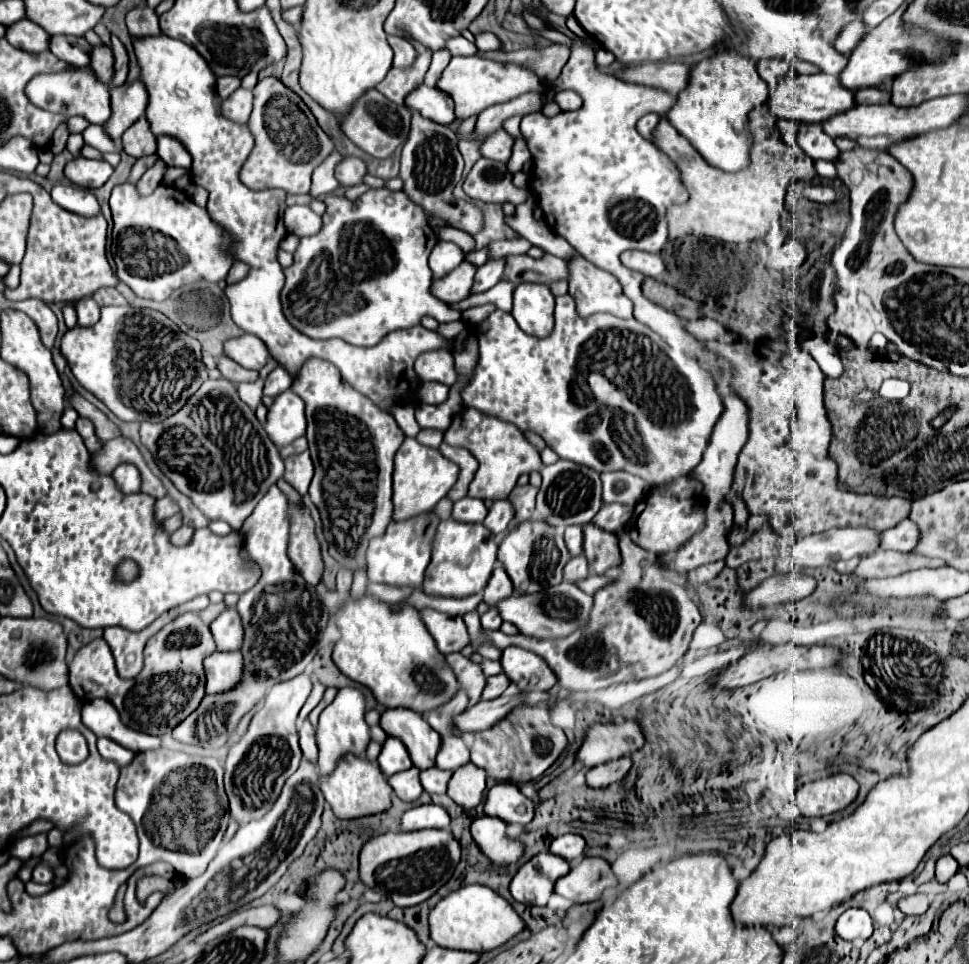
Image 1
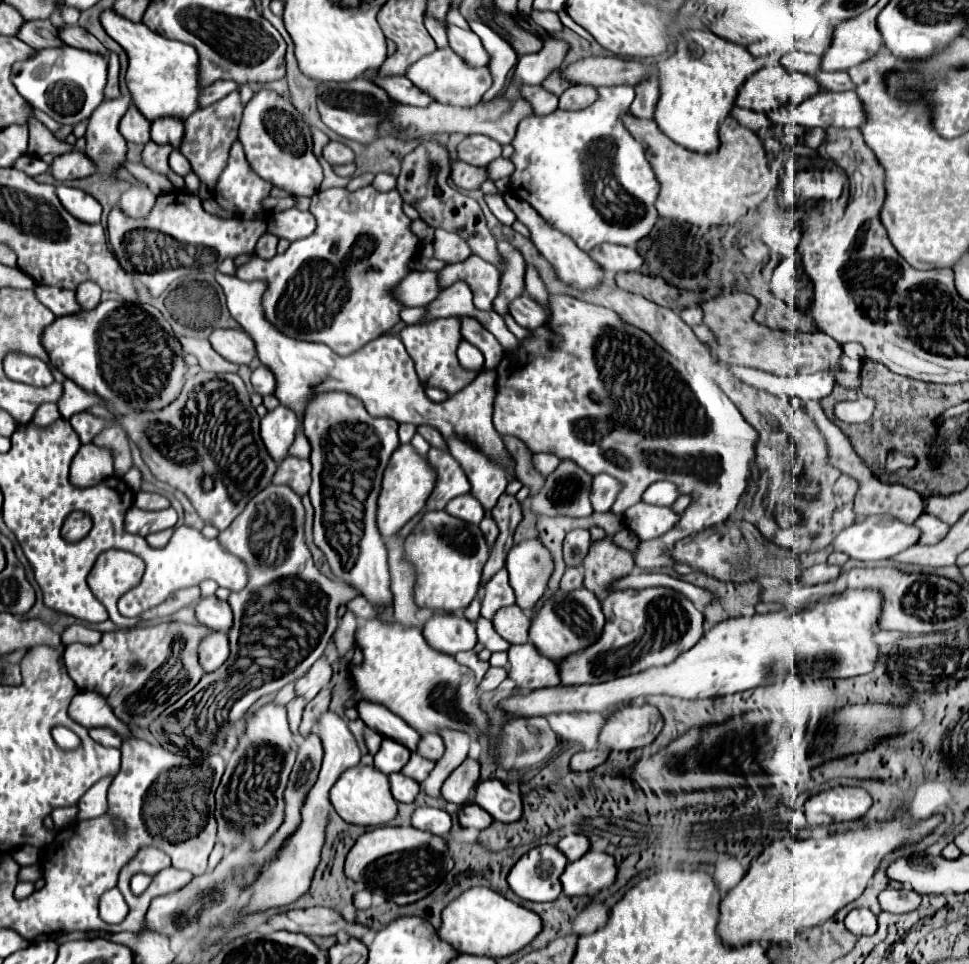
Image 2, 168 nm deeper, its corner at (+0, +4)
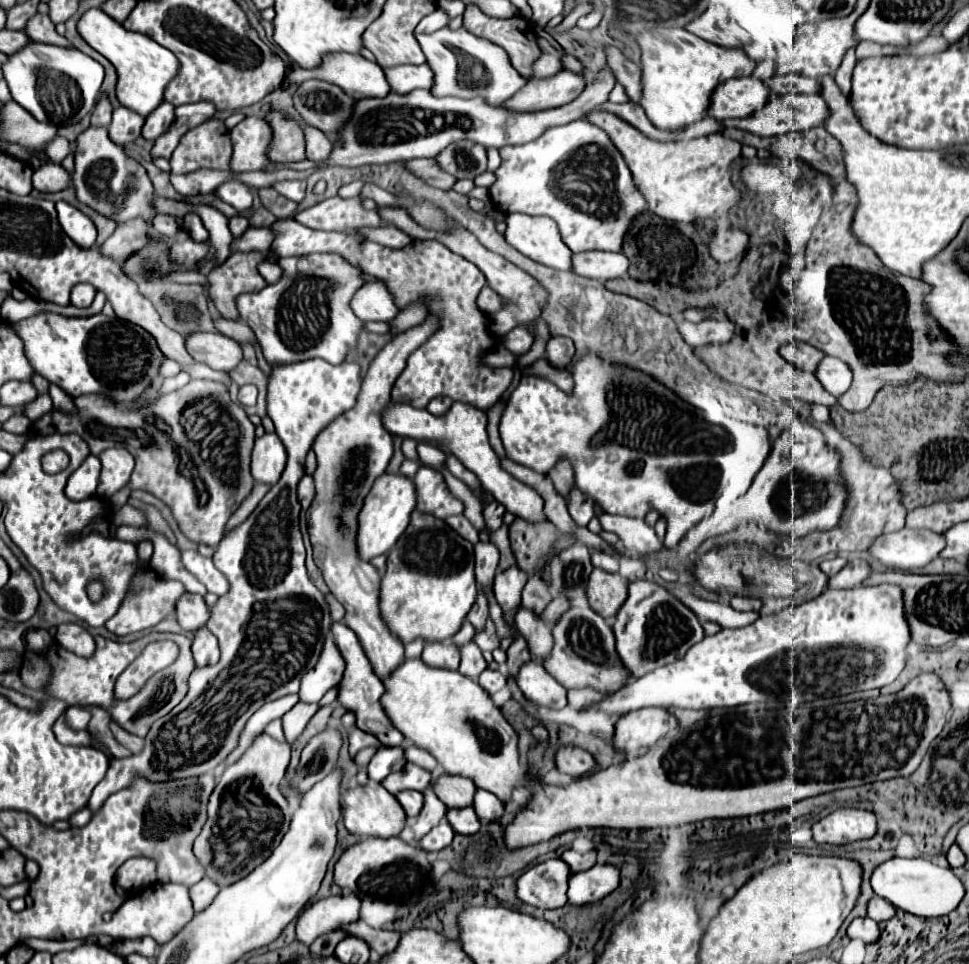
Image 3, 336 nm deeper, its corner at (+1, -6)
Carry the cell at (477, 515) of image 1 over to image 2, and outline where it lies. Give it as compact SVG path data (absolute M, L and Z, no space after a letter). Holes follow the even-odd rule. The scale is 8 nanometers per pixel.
M463 494L463 496L453 498L453 500L447 504L445 510L447 510L451 516L461 518L461 520L471 522L471 524L479 524L481 518L485 516L485 510L483 510L481 502L479 502L475 496L471 496L471 494Z

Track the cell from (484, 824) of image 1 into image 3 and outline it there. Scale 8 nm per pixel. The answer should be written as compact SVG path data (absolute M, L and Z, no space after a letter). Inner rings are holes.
M450 808L446 812L446 820L450 822L456 834L474 834L480 828L474 808Z

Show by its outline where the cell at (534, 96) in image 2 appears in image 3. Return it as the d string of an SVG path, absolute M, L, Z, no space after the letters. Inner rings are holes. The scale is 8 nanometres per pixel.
M444 26L430 34L420 32L416 34L416 40L426 56L426 64L434 72L434 84L430 88L434 96L480 96L490 106L502 106L526 84L526 80L510 64L510 58L502 50L502 46L468 32L464 26L458 30L450 30L448 26Z

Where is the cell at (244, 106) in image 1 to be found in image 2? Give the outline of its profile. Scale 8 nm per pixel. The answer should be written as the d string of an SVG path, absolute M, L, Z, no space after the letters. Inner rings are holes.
M231 92L229 96L225 96L223 100L201 108L193 114L193 118L189 118L185 122L185 136L183 136L183 144L179 148L179 152L191 162L193 172L199 176L201 180L201 190L199 190L199 198L209 198L213 192L213 186L217 182L217 176L221 174L221 170L227 164L227 156L229 156L229 148L231 142L237 140L237 130L239 130L239 122L243 116L243 104L239 98L239 92Z

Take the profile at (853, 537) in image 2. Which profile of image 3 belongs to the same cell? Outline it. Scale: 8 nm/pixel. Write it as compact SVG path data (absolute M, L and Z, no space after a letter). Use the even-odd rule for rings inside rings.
M910 530L884 534L874 542L870 556L888 568L914 570L932 562L946 548L942 534L932 530Z

